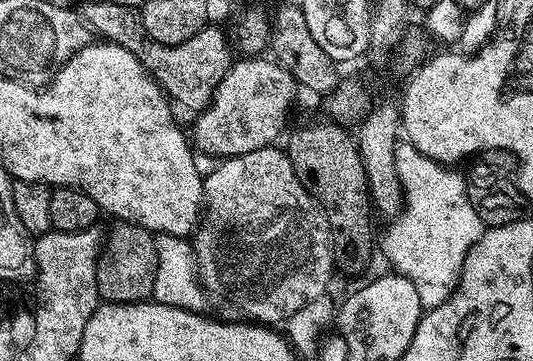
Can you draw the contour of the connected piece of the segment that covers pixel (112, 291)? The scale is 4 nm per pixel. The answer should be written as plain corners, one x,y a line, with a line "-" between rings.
118,223
115,226
111,233
105,234
102,255
98,259
96,287
99,298
111,305
134,305
138,301
151,300
158,262
155,234
139,225

